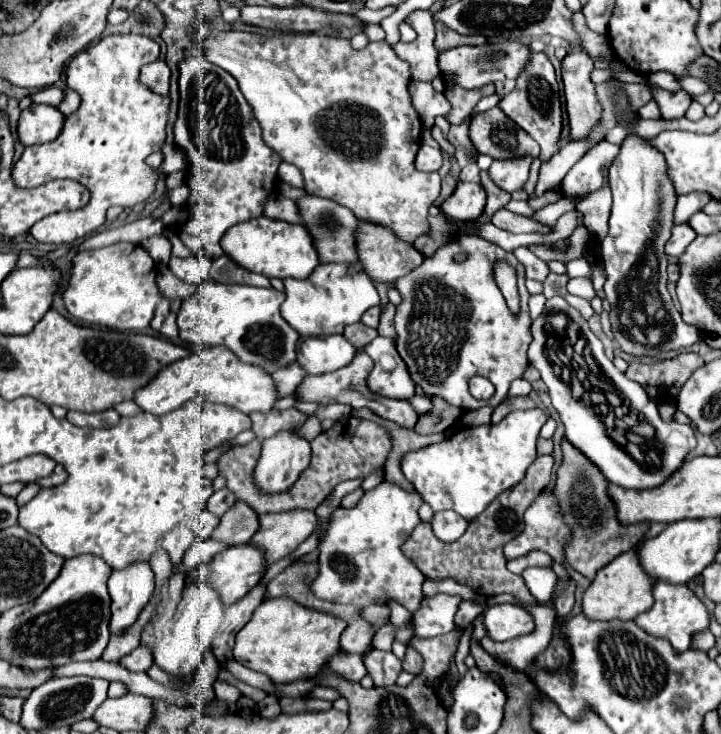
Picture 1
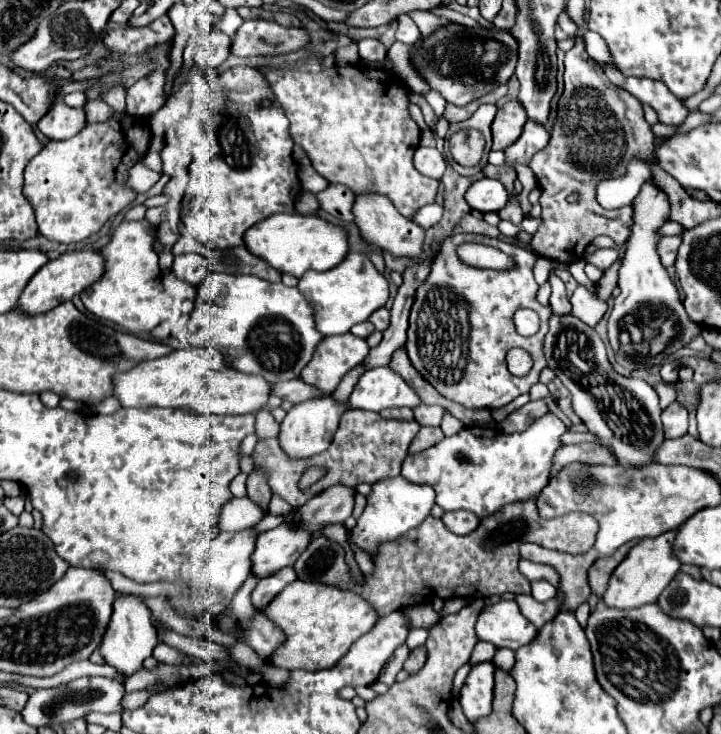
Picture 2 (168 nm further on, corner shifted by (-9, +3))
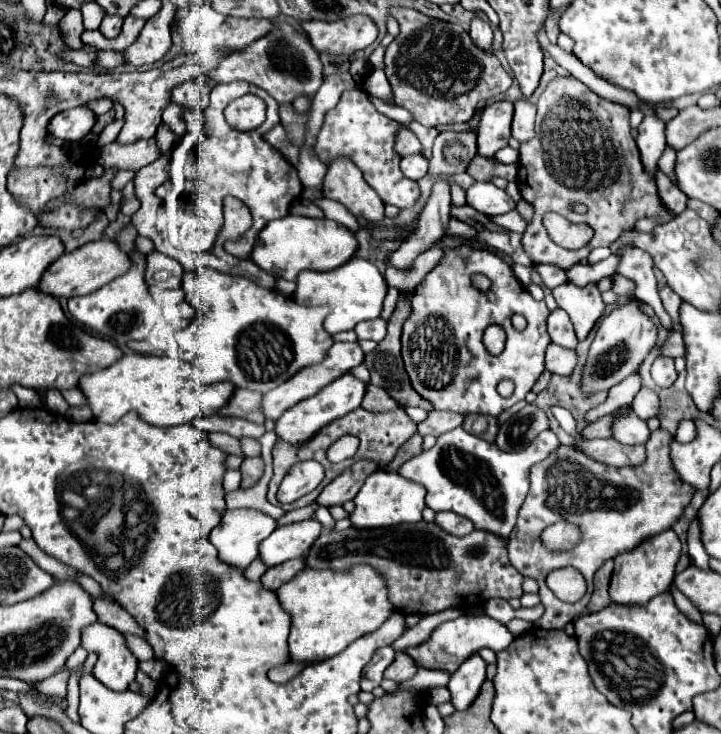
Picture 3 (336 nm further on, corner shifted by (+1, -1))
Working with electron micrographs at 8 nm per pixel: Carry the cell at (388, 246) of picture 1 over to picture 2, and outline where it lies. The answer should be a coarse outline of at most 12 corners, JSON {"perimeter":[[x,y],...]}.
{"perimeter":[[380,193],[360,195],[360,235],[396,257],[420,257],[424,229]]}

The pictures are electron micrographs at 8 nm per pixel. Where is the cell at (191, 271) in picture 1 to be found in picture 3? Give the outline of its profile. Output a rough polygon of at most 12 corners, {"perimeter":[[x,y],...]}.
{"perimeter":[[162,253],[148,255],[146,283],[178,289],[184,267]]}

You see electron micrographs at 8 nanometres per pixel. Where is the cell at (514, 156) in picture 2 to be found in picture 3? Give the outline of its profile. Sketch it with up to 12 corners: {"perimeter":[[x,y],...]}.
{"perimeter":[[516,101],[512,137],[518,143],[534,139],[536,107]]}

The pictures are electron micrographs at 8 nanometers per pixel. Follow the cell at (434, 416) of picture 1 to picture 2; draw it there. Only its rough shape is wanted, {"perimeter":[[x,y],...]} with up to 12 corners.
{"perimeter":[[422,427],[408,453],[436,445],[444,439],[438,427]]}

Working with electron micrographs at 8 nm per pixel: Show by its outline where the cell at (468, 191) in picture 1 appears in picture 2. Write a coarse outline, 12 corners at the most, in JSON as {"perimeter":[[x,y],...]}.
{"perimeter":[[496,179],[476,181],[466,201],[482,213],[500,211],[508,191]]}

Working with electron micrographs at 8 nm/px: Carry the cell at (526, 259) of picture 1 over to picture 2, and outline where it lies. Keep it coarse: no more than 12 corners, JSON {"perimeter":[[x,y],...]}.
{"perimeter":[[552,273],[550,307],[554,315],[570,315],[564,283]]}

